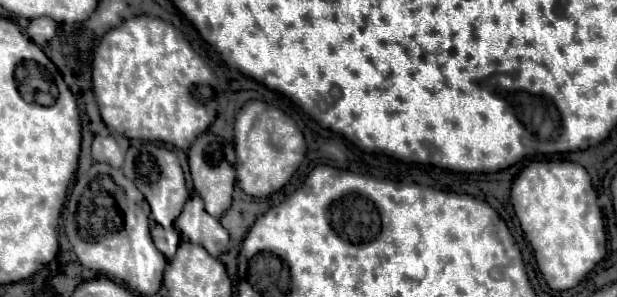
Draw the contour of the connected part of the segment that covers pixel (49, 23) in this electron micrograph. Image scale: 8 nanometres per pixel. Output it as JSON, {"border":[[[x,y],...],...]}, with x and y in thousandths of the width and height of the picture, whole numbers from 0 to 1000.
{"border":[[[58,61],[49,74],[42,114],[49,121],[52,141],[58,141],[62,155],[71,155],[91,121],[91,74],[84,61]]]}

